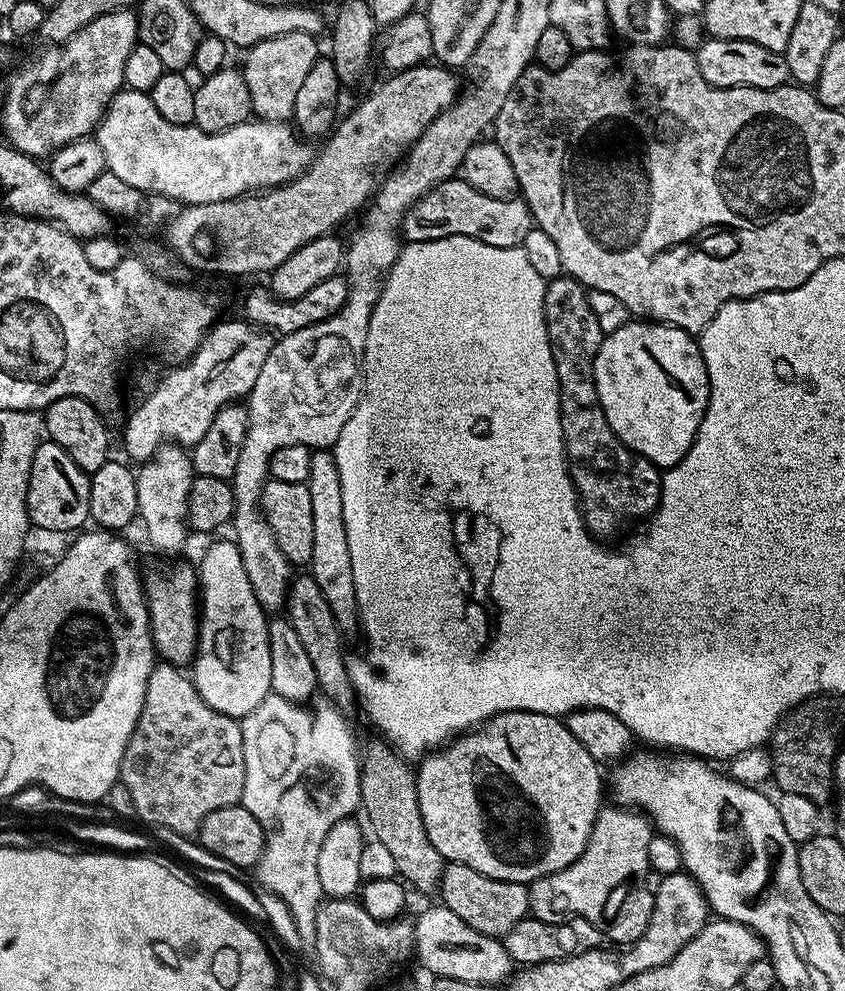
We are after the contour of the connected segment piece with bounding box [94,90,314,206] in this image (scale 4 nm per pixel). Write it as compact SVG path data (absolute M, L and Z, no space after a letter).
M121 90L109 102L104 116L96 125L94 139L98 142L98 146L102 146L105 169L118 174L118 178L122 178L122 182L128 183L129 186L134 186L143 192L174 198L184 206L226 202L230 198L263 192L290 182L305 171L314 159L313 149L308 149L304 145L307 143L287 123L259 118L253 121L253 124L233 123L221 132L215 130L203 132L195 123L166 122L166 118L158 114L158 109L155 108L149 93Z

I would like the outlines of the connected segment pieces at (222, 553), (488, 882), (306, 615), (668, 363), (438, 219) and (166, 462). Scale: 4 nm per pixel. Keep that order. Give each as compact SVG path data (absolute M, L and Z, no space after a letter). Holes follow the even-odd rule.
M231 539L214 541L198 563L198 631L190 675L202 702L218 714L249 716L272 692L268 622L250 590L238 546Z
M451 862L444 865L438 896L444 899L441 900L443 907L454 910L454 914L458 914L466 926L474 926L478 934L497 938L503 938L510 930L514 930L514 926L518 926L518 922L530 912L528 885L490 878L486 874L478 874L478 870L470 870L470 866Z
M310 574L303 575L293 575L292 582L288 586L286 605L288 621L290 626L294 626L294 631L298 633L298 639L302 641L306 655L314 666L317 689L328 695L325 697L335 698L337 701L348 699L351 701L354 693L348 677L348 660L346 655L344 656L345 637L334 618L334 610L330 610L330 602L326 602L322 589L318 587L318 582L314 582L314 578ZM332 696L337 696L337 698Z
M643 318L633 319L626 326L605 335L594 358L594 378L606 422L629 450L646 458L661 470L682 462L698 434L698 426L706 414L710 398L706 362L693 333L669 324L649 322Z
M453 178L434 186L406 210L400 220L399 233L409 244L465 236L486 242L486 246L519 249L533 226L532 212L524 199L516 196L490 198L474 190L474 186L470 186L463 178Z
M161 446L150 459L143 461L136 472L138 486L138 520L144 523L144 532L148 540L160 552L176 552L184 544L184 539L190 536L186 523L188 518L188 495L193 478L192 457L183 447Z

